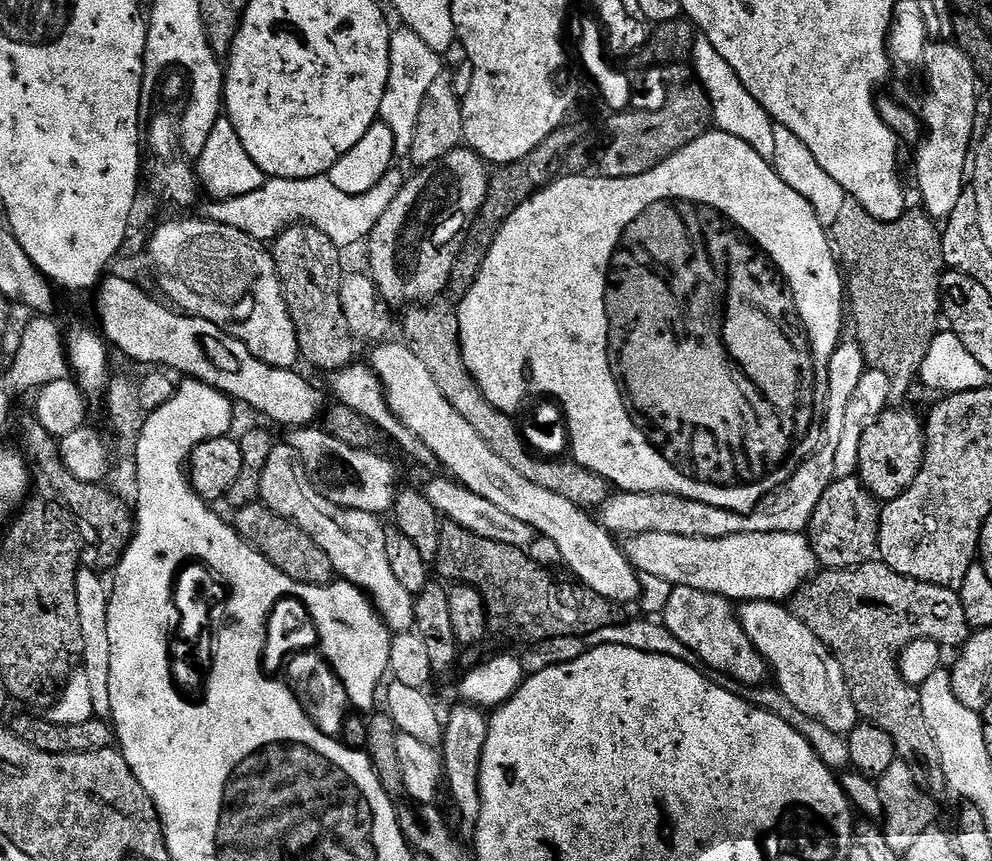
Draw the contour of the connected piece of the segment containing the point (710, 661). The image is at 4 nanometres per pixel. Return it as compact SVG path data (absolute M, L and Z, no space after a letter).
M676 586L673 587L669 601L662 605L662 612L664 628L670 630L670 634L682 642L682 646L689 648L705 669L725 672L730 679L737 680L740 686L760 686L767 681L764 679L769 679L768 664L744 633L737 609L726 597Z

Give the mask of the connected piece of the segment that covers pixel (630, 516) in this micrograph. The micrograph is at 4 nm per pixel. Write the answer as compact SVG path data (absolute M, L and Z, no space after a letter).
M855 342L841 343L834 350L828 367L828 402L824 414L824 435L820 447L804 461L804 465L787 480L781 488L775 488L769 496L762 498L758 506L751 512L735 512L722 510L718 506L706 506L706 502L694 502L684 496L671 496L665 492L622 492L609 495L608 501L598 510L598 519L607 532L616 538L627 538L638 534L676 534L682 538L730 538L734 534L770 534L771 532L804 532L812 521L814 510L818 510L818 502L822 502L822 494L836 479L834 458L838 454L838 446L842 443L842 426L846 426L846 410L854 398L854 390L858 390L858 382L862 382L866 365L859 344Z

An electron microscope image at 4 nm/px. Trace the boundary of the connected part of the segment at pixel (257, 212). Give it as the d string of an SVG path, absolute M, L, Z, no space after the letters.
M393 166L369 192L351 196L342 194L342 190L338 190L338 186L334 186L327 175L301 180L268 178L258 190L250 194L208 202L202 216L206 220L234 226L261 242L275 241L291 225L309 224L312 228L322 230L322 234L326 234L326 238L330 238L330 242L334 242L337 248L347 250L359 240L360 243L367 241L374 226L378 226L378 218L386 214L386 206L390 206L390 202L398 198L398 190L402 190L405 179L406 172L399 166Z

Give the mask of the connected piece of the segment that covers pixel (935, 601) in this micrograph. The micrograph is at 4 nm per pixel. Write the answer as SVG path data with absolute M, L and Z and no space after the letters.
M869 562L861 564L859 568L821 571L797 590L790 607L803 624L814 630L814 634L842 666L844 677L848 679L848 689L854 698L857 717L880 727L893 739L897 757L910 766L921 788L932 794L943 793L946 788L944 775L938 763L932 735L926 726L926 718L922 718L920 693L900 677L898 657L902 649L915 640L933 640L944 650L964 647L970 629L966 622L966 610L962 610L959 591L900 576L883 562Z

